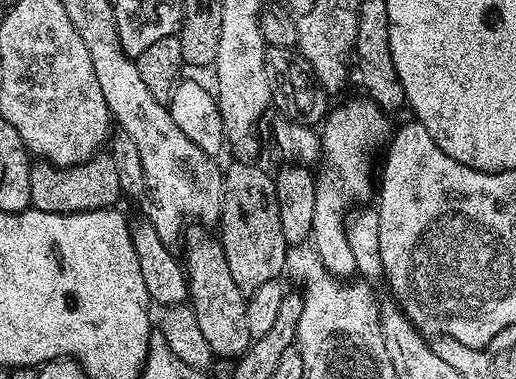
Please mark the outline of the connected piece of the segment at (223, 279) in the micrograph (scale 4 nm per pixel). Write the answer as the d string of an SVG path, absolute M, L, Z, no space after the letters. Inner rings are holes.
M191 224L185 230L187 258L185 269L189 283L189 306L195 311L198 327L209 342L215 356L237 360L250 348L253 341L249 323L245 320L247 298L237 288L233 276L229 276L229 264L225 260L223 243L209 234L202 225Z

